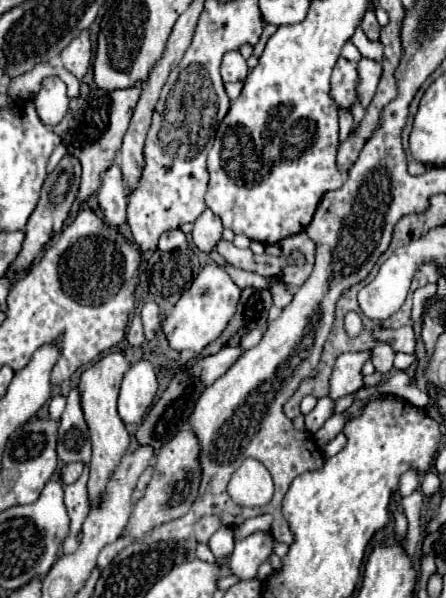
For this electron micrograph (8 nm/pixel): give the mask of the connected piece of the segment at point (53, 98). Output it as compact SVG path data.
M46 77L38 95L34 97L36 113L46 125L56 125L68 111L68 97L66 97L66 83L60 77Z

